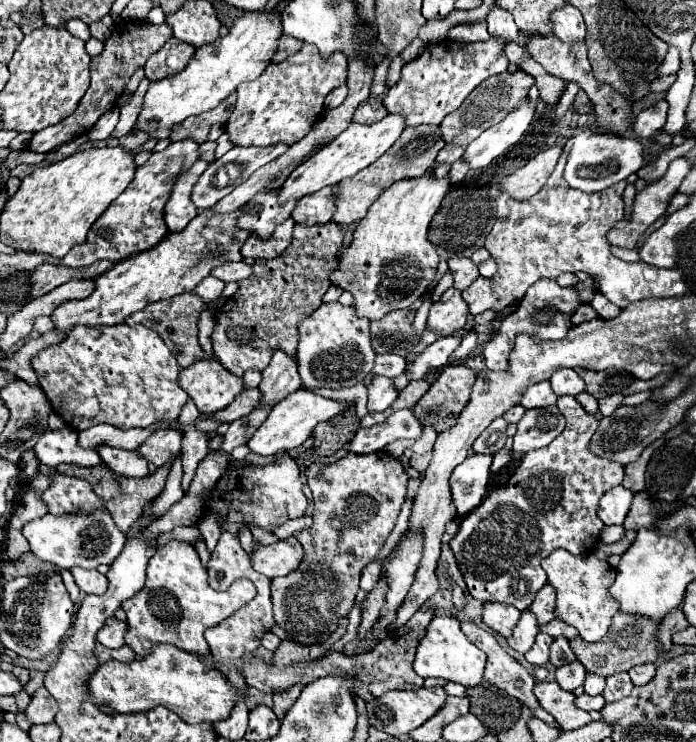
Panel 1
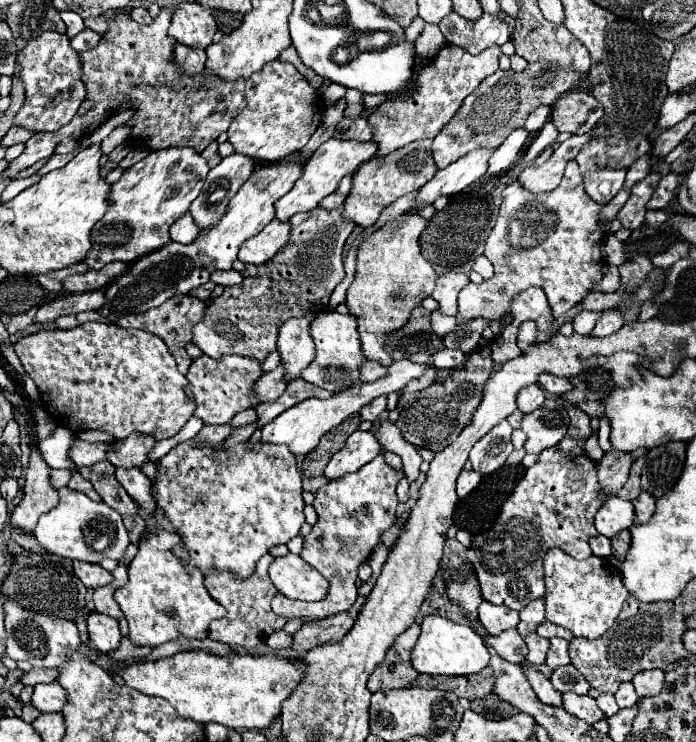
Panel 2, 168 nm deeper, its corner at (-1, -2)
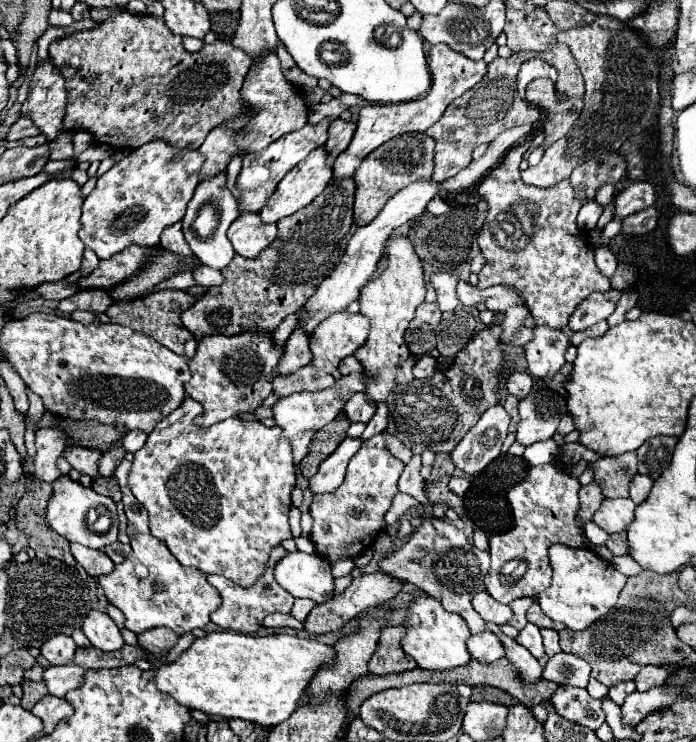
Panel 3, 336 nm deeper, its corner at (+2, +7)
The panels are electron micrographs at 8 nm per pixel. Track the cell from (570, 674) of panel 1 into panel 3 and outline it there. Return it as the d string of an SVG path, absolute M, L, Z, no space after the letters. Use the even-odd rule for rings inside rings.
M560 652L548 660L542 676L556 684L586 688L586 684L590 680L590 664L574 654Z

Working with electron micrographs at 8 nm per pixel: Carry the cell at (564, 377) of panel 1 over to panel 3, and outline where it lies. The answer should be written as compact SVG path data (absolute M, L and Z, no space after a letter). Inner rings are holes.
M536 326L534 338L524 346L528 372L534 378L552 378L564 364L564 354L570 338L562 330Z

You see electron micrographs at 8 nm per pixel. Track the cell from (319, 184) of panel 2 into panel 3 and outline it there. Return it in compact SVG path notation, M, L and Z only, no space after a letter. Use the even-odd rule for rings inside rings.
M318 146L316 150L312 150L308 154L306 160L302 160L292 172L288 172L282 178L282 182L276 188L276 194L272 194L272 198L268 200L268 204L260 210L260 218L266 224L270 224L270 222L278 222L284 216L290 216L290 214L298 212L300 208L308 206L318 194L324 192L324 188L328 186L330 178L332 178L332 166L328 164L328 150L326 150L326 146Z

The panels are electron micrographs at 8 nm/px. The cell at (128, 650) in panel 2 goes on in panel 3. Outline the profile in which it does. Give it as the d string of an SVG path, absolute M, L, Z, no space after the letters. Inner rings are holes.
M152 628L152 630L148 630L148 632L138 634L138 646L158 656L158 654L162 654L164 650L170 650L170 648L176 644L178 638L180 638L180 636L174 634L172 630Z

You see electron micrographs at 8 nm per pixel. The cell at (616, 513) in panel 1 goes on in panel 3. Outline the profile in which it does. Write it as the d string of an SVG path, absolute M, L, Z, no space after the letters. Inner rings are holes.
M604 498L602 506L596 510L592 520L608 534L616 534L626 530L626 526L634 520L634 508L636 504L630 498L620 498L620 500Z

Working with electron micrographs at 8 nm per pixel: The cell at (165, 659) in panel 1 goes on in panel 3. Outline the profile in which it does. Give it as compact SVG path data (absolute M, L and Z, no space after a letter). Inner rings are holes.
M210 632L204 638L196 638L192 646L174 662L158 666L154 670L154 684L160 692L172 696L176 702L190 710L200 710L208 716L222 716L228 720L240 718L260 726L276 726L298 708L308 682L318 668L332 662L332 654L332 646L304 640L292 634L248 636L238 632Z

